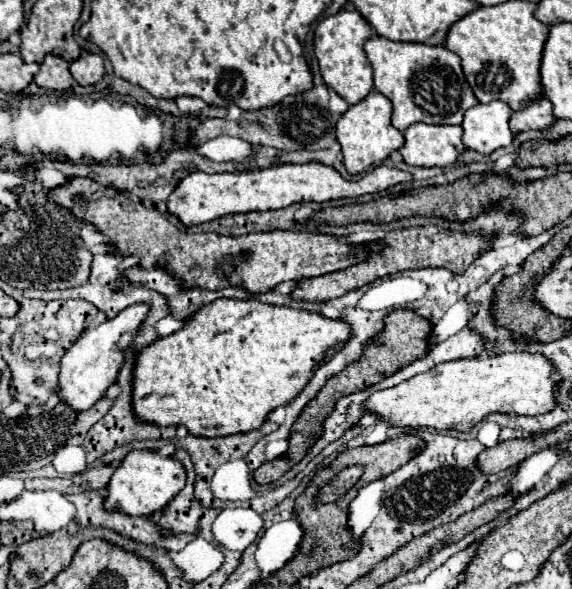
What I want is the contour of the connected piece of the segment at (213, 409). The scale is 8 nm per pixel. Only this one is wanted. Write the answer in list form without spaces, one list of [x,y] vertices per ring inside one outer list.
[[[219,298],[195,310],[185,326],[153,344],[143,346],[133,366],[131,410],[139,422],[157,426],[185,426],[191,436],[219,438],[259,428],[277,406],[289,404],[309,382],[329,348],[341,348],[349,338],[343,320],[329,320],[315,312],[269,306],[259,300]]]

